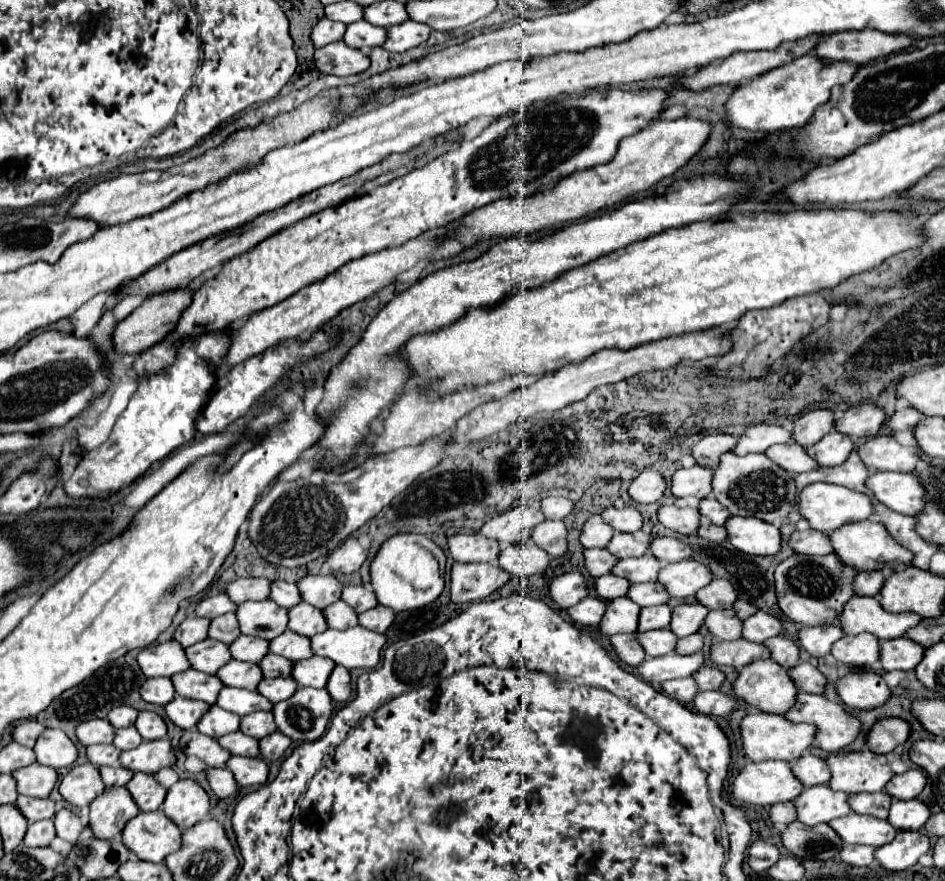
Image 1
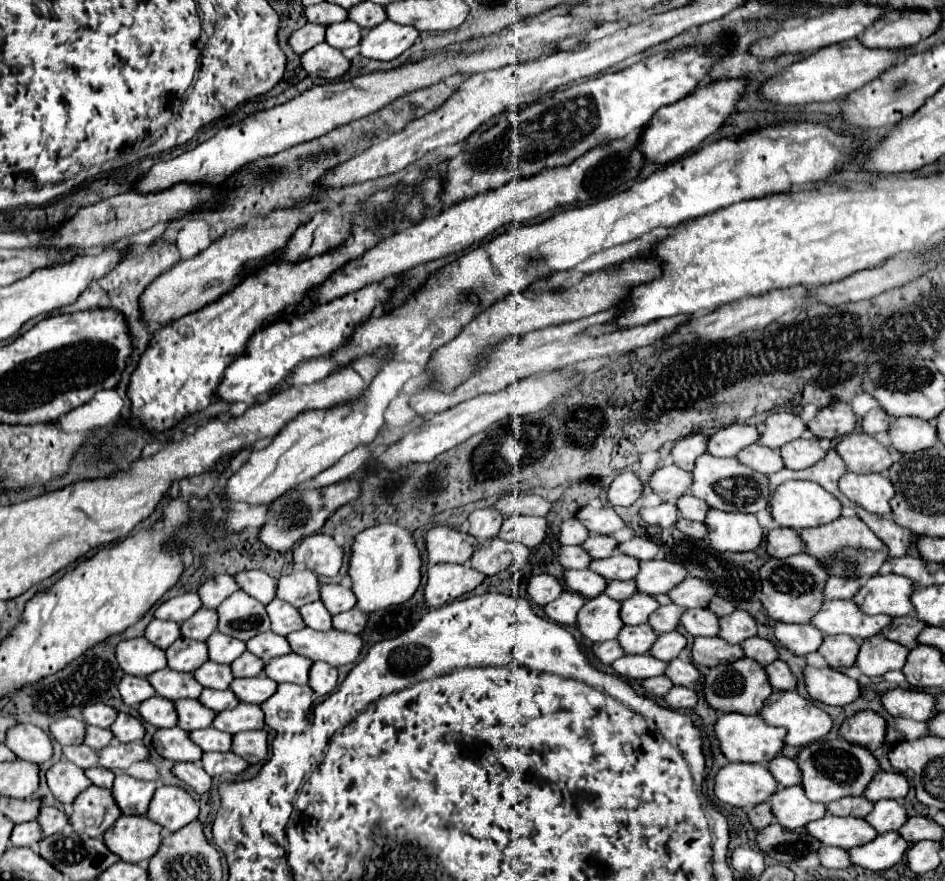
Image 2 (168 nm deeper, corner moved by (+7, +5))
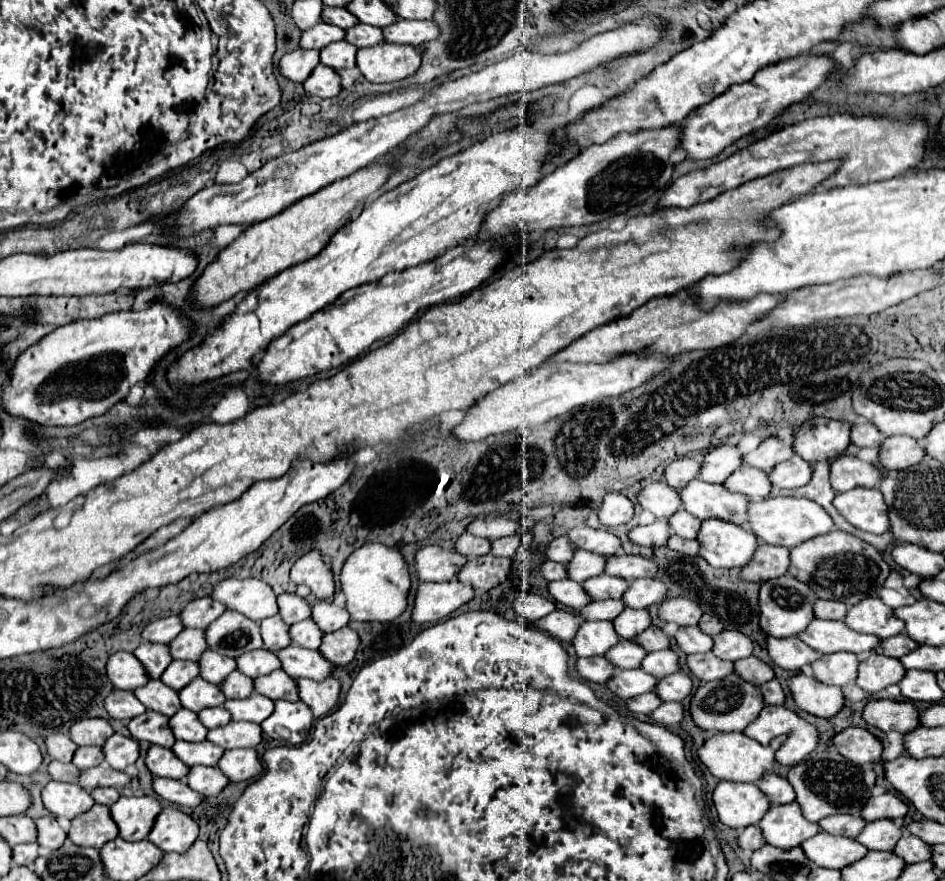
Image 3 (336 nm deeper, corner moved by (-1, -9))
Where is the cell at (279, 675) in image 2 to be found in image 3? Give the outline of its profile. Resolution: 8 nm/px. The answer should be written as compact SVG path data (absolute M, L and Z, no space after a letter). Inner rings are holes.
M274 670L266 676L254 680L254 692L270 700L298 700L298 690L294 690L294 680L284 670Z

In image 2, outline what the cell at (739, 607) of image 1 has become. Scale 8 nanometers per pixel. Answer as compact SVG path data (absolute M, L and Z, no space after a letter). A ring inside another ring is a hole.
M716 596L716 600L710 602L708 608L710 608L714 614L718 614L718 616L726 616L726 614L730 614L730 612L736 610L736 606L734 606L732 602L726 602L726 600L720 598L720 596Z

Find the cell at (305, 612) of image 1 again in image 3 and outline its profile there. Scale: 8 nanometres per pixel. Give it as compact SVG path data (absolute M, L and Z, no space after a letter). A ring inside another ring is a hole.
M270 616L270 618L264 618L260 620L260 634L262 634L262 640L264 640L264 650L270 650L270 652L278 652L280 648L286 648L290 646L290 636L286 634L288 630L288 624L282 622L282 618L276 616Z

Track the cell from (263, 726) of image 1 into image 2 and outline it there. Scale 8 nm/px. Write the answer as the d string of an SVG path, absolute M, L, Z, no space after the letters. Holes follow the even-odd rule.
M238 704L238 708L220 712L212 726L228 734L238 734L244 730L262 730L266 722L264 712L258 704Z

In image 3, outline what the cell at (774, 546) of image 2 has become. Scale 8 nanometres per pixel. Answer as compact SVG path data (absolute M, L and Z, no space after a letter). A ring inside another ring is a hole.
M758 544L752 560L740 570L740 578L746 582L766 582L786 574L790 562L790 550L784 546Z

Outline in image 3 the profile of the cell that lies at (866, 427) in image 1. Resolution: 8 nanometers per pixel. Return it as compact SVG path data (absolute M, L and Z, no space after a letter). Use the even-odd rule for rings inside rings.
M810 418L794 432L792 448L806 460L834 460L850 444L850 424L830 418Z

